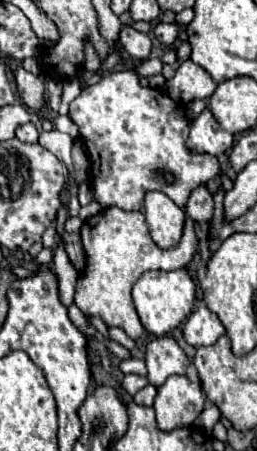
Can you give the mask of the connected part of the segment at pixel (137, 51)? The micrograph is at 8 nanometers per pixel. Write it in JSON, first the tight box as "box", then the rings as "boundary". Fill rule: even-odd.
{"box":[120,24,152,60],"boundary":[[[124,24],[120,30],[120,44],[124,46],[126,54],[130,54],[134,60],[146,60],[152,48],[152,42],[148,38],[148,34],[138,32],[136,28],[132,28],[130,24]]]}

